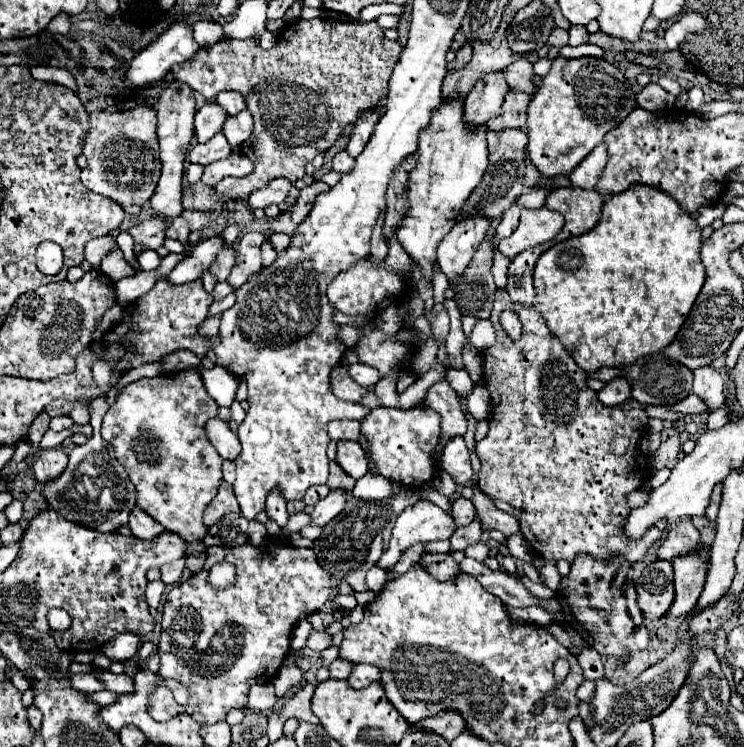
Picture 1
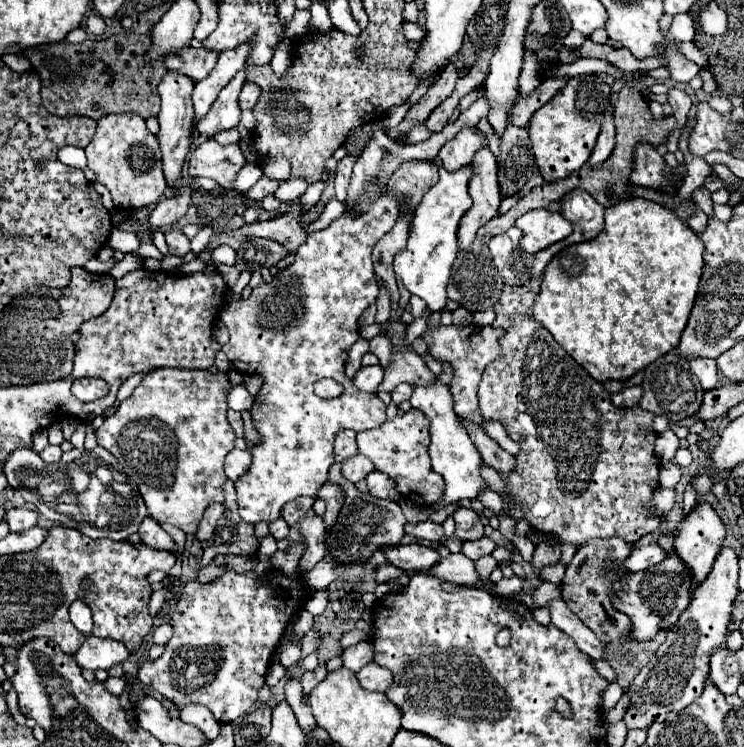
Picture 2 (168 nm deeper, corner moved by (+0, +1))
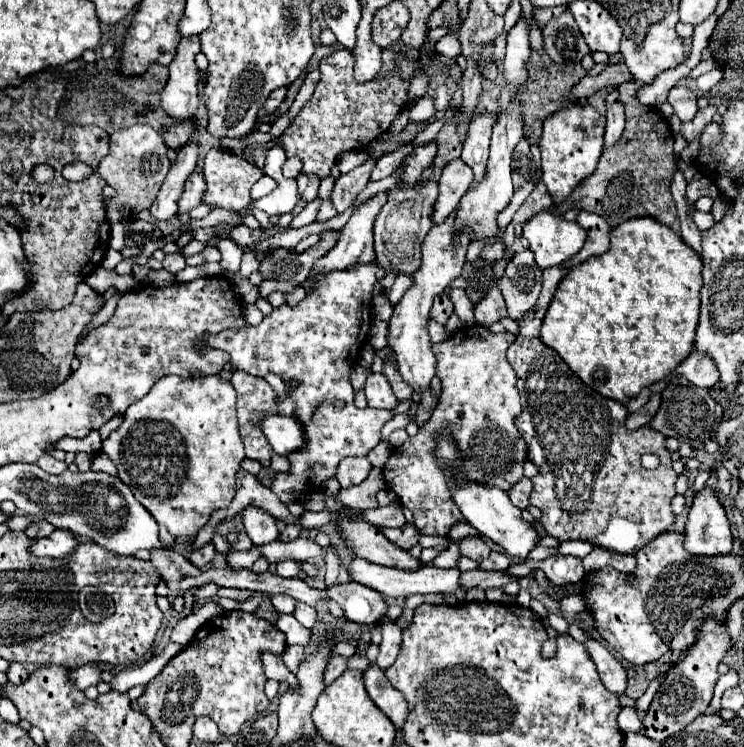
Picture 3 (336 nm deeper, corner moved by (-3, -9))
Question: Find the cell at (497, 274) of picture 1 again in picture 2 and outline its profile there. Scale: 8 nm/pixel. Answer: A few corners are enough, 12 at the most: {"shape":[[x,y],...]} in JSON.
{"shape":[[513,226],[489,242],[507,286],[531,280],[535,256],[519,248]]}

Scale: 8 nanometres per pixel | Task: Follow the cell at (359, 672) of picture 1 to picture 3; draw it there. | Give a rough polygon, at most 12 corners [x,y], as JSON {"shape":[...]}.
{"shape":[[378,664],[364,670],[372,702],[402,730],[406,700]]}

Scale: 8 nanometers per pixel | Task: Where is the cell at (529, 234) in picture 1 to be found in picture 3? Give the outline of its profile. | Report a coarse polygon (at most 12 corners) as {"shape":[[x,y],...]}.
{"shape":[[540,212],[524,224],[536,264],[562,264],[584,246],[578,222]]}

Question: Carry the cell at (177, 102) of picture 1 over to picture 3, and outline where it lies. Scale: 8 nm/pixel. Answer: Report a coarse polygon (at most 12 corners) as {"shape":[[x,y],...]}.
{"shape":[[182,38],[160,92],[176,122],[198,110],[200,38]]}

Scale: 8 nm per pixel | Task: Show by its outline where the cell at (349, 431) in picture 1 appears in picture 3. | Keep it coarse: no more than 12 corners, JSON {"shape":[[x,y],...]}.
{"shape":[[366,456],[344,458],[336,478],[340,486],[366,480],[372,464]]}

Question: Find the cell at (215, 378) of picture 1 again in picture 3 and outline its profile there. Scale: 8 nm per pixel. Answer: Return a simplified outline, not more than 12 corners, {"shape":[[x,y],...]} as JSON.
{"shape":[[266,414],[256,426],[274,452],[286,456],[302,446],[294,418]]}

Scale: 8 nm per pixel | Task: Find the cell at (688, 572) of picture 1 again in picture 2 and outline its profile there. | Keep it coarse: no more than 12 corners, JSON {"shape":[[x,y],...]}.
{"shape":[[697,504],[677,524],[675,552],[707,578],[727,532],[717,512]]}

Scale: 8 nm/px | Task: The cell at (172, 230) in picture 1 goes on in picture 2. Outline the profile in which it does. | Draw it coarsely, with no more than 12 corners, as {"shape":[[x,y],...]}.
{"shape":[[179,230],[165,232],[169,254],[185,256],[189,238]]}

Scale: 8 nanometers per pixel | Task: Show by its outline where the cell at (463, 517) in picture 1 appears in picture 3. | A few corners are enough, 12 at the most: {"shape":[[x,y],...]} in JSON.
{"shape":[[466,536],[460,552],[476,562],[490,554],[480,536]]}

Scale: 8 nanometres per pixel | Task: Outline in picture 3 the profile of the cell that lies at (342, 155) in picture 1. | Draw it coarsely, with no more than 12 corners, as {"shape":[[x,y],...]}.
{"shape":[[374,164],[342,174],[332,190],[338,214],[354,204],[356,196],[370,182]]}

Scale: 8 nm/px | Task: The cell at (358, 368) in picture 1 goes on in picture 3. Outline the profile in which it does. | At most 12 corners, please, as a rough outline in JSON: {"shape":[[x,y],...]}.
{"shape":[[384,374],[364,386],[370,408],[392,410],[398,400]]}

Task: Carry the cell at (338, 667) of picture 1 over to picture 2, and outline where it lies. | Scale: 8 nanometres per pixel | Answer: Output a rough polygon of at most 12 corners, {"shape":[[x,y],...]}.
{"shape":[[359,642],[343,652],[345,668],[359,672],[373,662],[371,642]]}

